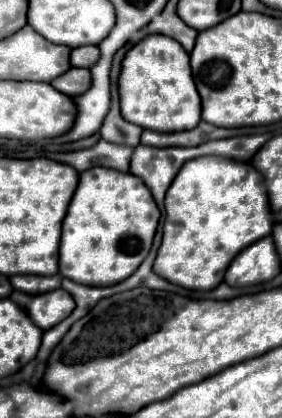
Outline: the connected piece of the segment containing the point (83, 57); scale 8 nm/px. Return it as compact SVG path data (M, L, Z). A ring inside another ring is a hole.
M79 46L71 50L69 62L71 66L79 66L79 68L91 68L99 58L99 48L97 46ZM91 62L91 64L87 64Z

